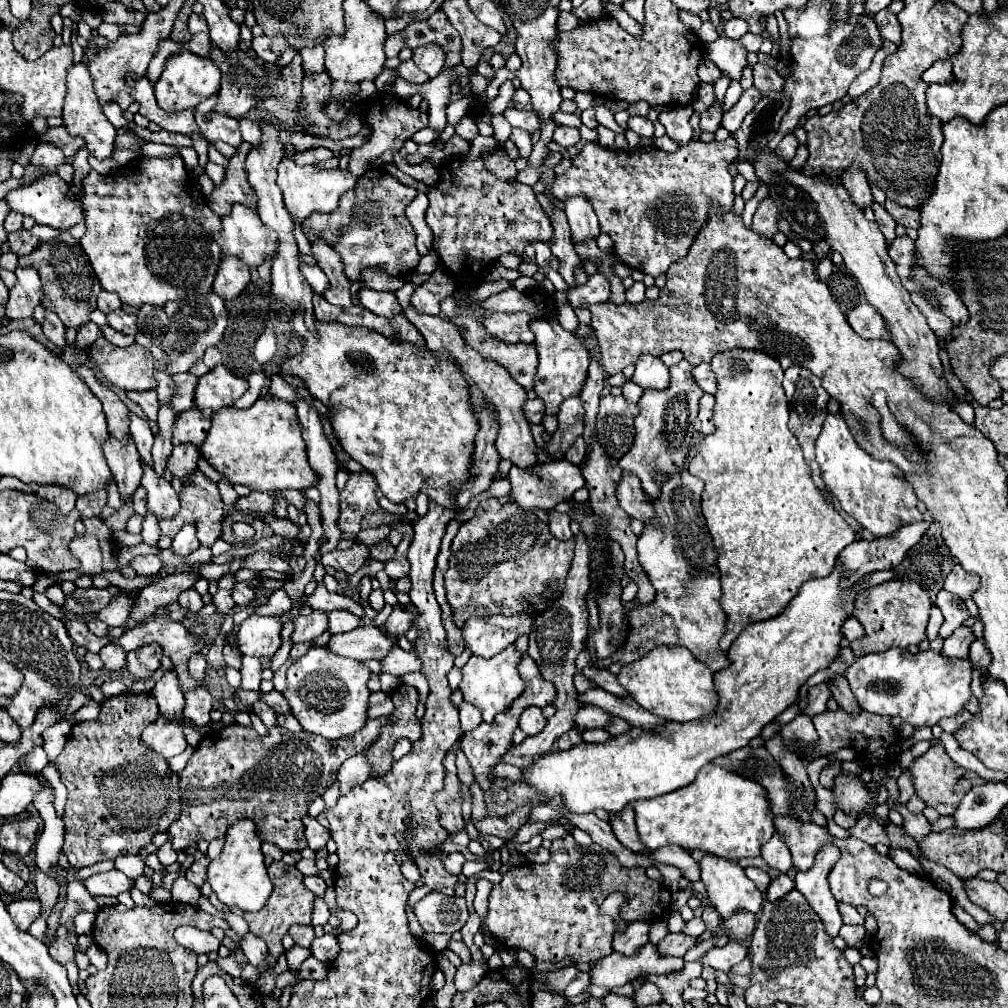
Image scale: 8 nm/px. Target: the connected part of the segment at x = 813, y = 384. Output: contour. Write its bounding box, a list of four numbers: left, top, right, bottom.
[784,367,830,489]

